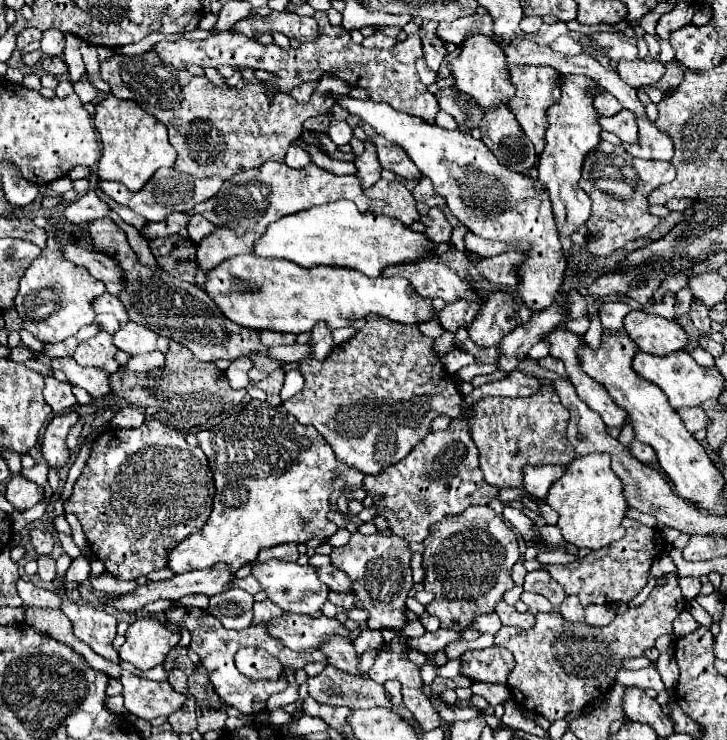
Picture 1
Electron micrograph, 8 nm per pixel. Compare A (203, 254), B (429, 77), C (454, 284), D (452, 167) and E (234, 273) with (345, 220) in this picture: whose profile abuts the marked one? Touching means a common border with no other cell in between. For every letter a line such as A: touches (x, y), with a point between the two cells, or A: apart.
A: touches (254, 243)
B: apart
C: touches (404, 262)
D: apart
E: touches (316, 266)

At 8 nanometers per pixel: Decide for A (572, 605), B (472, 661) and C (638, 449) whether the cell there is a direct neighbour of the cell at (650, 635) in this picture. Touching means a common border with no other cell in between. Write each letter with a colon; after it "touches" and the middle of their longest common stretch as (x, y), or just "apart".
A: touches (568, 621)
B: touches (512, 656)
C: apart

